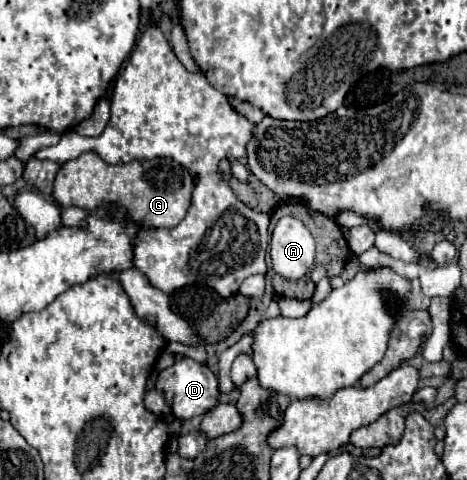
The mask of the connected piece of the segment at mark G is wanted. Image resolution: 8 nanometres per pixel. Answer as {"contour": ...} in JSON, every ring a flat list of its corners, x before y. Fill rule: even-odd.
{"contour":[[84,152,76,160,62,164,56,182,54,198,62,208,78,206,96,210,100,206,126,206,134,220,150,228,176,226,188,212,192,202,194,178,188,168,170,158,134,160,128,164,106,164,96,152]]}

